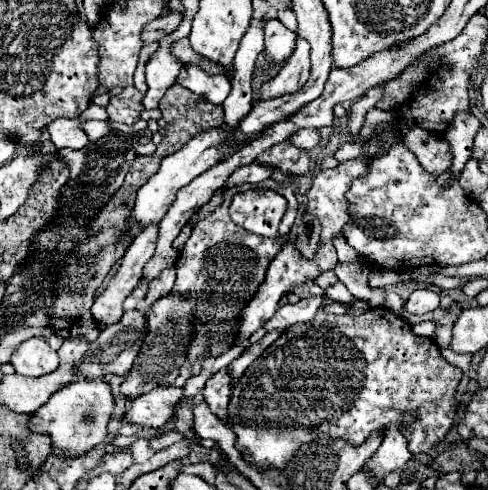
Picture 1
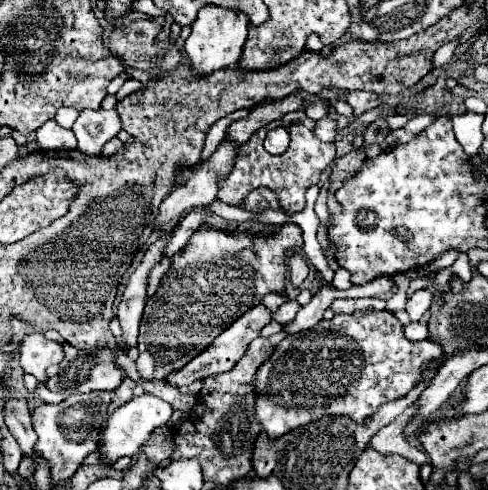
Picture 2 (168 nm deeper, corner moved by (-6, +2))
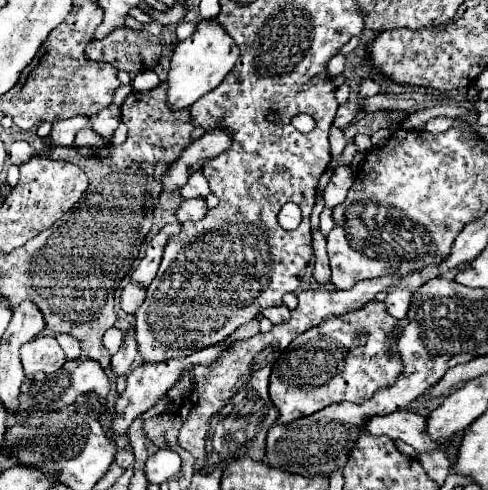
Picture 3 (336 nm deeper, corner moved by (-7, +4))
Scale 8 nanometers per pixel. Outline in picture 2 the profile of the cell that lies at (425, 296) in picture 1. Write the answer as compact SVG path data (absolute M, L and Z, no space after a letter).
M418 290L408 298L406 312L410 314L410 318L414 322L418 322L420 316L430 308L430 304L432 304L432 292L430 290Z

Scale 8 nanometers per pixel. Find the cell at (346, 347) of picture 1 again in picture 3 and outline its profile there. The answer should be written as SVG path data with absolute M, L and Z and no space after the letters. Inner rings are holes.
M373 300L361 310L325 318L319 326L297 336L277 358L271 372L269 394L279 410L277 422L287 424L345 400L361 404L379 388L391 386L403 370L397 354L397 340L393 340L395 354L387 352L387 332L393 330L395 324L397 320L387 314L385 304ZM359 330L369 332L367 346L353 344Z

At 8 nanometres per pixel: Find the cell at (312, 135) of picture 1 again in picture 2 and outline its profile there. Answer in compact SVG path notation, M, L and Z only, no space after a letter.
M322 118L316 122L314 126L314 134L322 140L322 142L332 142L336 136L336 122L332 118Z

